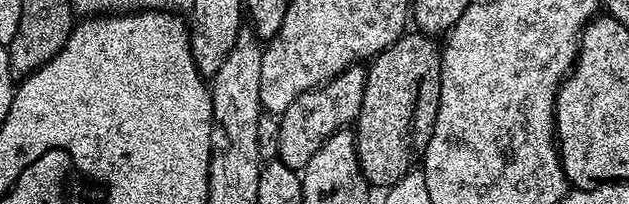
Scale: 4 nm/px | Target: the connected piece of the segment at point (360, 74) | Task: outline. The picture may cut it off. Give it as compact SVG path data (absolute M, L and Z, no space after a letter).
M353 65L341 75L329 79L327 83L310 89L294 101L280 115L280 154L279 159L286 165L303 169L322 149L322 145L330 136L341 129L347 128L360 115L362 97L366 89L367 70L363 66Z

